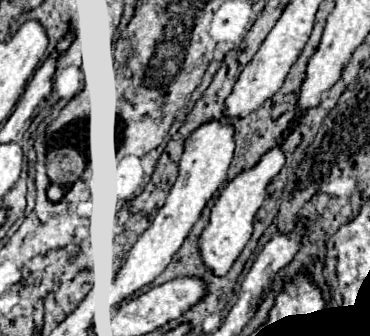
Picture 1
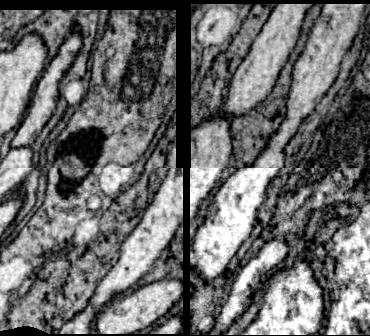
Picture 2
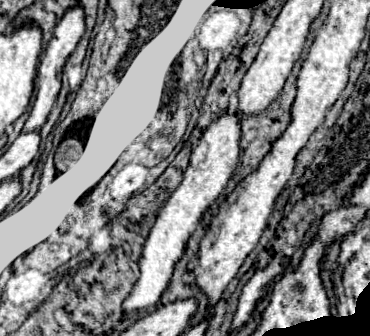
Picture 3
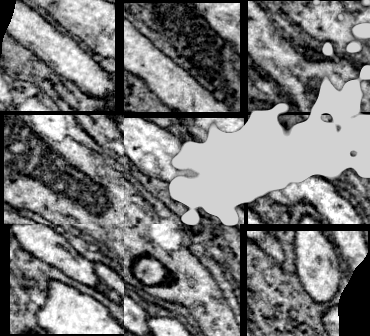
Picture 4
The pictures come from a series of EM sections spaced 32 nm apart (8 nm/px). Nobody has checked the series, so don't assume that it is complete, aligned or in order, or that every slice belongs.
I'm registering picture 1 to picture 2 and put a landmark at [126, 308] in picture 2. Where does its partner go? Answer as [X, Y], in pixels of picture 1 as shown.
[133, 309]

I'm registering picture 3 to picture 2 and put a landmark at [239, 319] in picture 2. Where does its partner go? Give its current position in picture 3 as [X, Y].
[245, 329]

